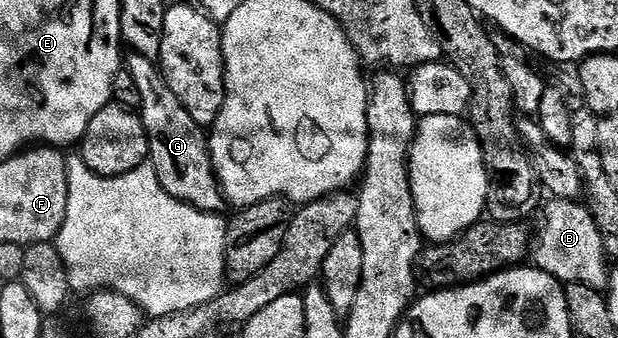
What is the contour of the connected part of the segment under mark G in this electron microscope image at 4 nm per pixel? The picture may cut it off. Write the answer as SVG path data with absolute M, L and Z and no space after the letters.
M135 54L129 57L126 68L132 72L134 83L141 95L138 115L148 135L150 162L158 174L162 190L166 190L166 194L178 198L183 204L194 206L200 212L223 213L226 201L220 183L216 181L205 129L198 122L194 122L190 114L186 114L186 106L178 102L174 90L170 90L164 80L163 71L153 61Z

